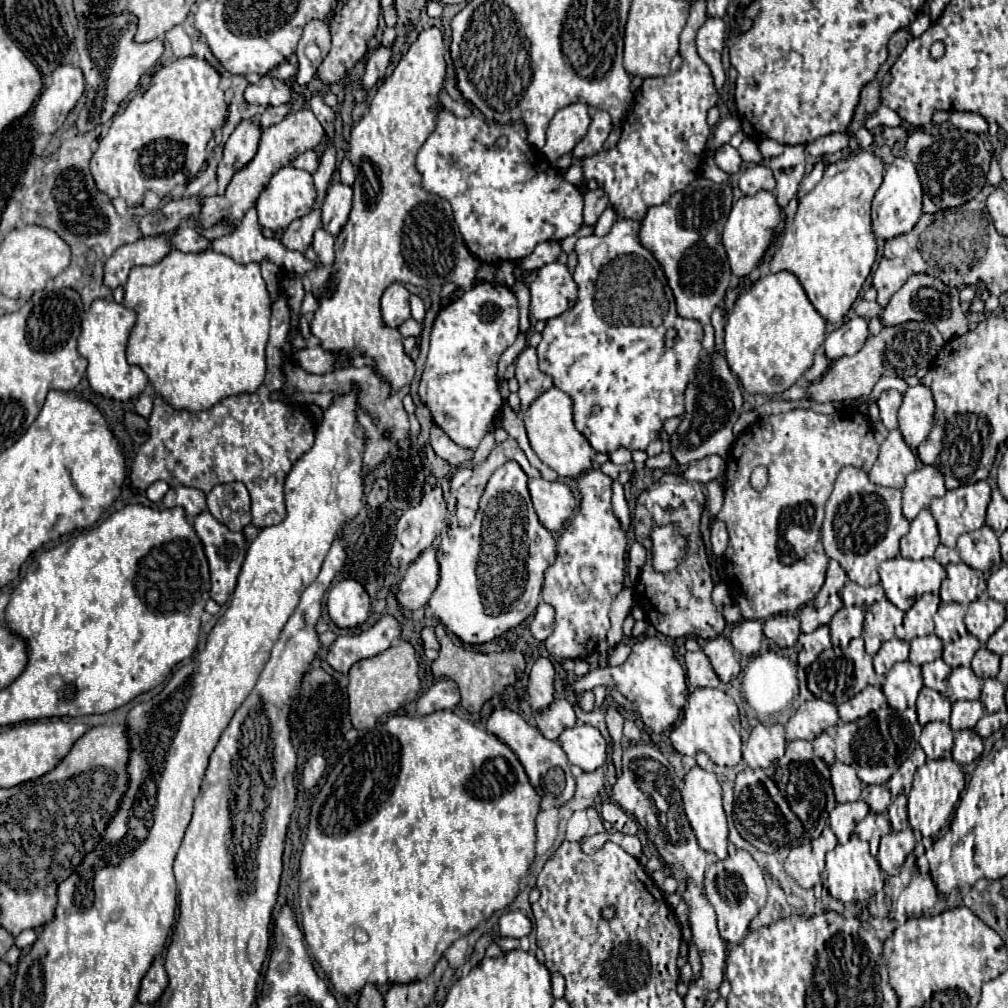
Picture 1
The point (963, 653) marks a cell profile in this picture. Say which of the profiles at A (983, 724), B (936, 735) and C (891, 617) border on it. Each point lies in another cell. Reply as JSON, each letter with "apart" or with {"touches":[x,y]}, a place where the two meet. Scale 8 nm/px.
{"A":"apart","B":"apart","C":"apart"}

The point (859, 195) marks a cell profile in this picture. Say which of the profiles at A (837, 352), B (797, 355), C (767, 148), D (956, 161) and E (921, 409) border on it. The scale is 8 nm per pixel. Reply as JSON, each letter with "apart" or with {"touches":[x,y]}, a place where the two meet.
{"A":{"touches":[841,322]},"B":{"touches":[804,290]},"C":"apart","D":"apart","E":"apart"}

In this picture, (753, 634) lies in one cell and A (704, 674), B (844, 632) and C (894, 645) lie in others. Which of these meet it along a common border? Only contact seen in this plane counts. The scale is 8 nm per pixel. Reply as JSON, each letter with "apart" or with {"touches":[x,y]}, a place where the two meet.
{"A":"apart","B":"apart","C":"apart"}

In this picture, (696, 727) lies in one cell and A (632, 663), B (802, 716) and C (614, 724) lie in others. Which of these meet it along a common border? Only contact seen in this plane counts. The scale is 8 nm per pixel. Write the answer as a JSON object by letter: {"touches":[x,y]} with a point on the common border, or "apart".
{"A":{"touches":[682,710]},"B":"apart","C":"apart"}

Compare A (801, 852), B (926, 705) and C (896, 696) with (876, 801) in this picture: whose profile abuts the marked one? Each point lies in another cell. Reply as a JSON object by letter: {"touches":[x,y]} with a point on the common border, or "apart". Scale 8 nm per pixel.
{"A":"apart","B":"apart","C":"apart"}

